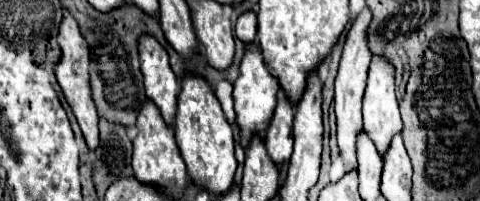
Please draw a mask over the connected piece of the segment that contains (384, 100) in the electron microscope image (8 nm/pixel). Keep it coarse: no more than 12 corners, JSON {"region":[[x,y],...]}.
{"region":[[373,55],[363,129],[383,155],[403,127],[395,67]]}

